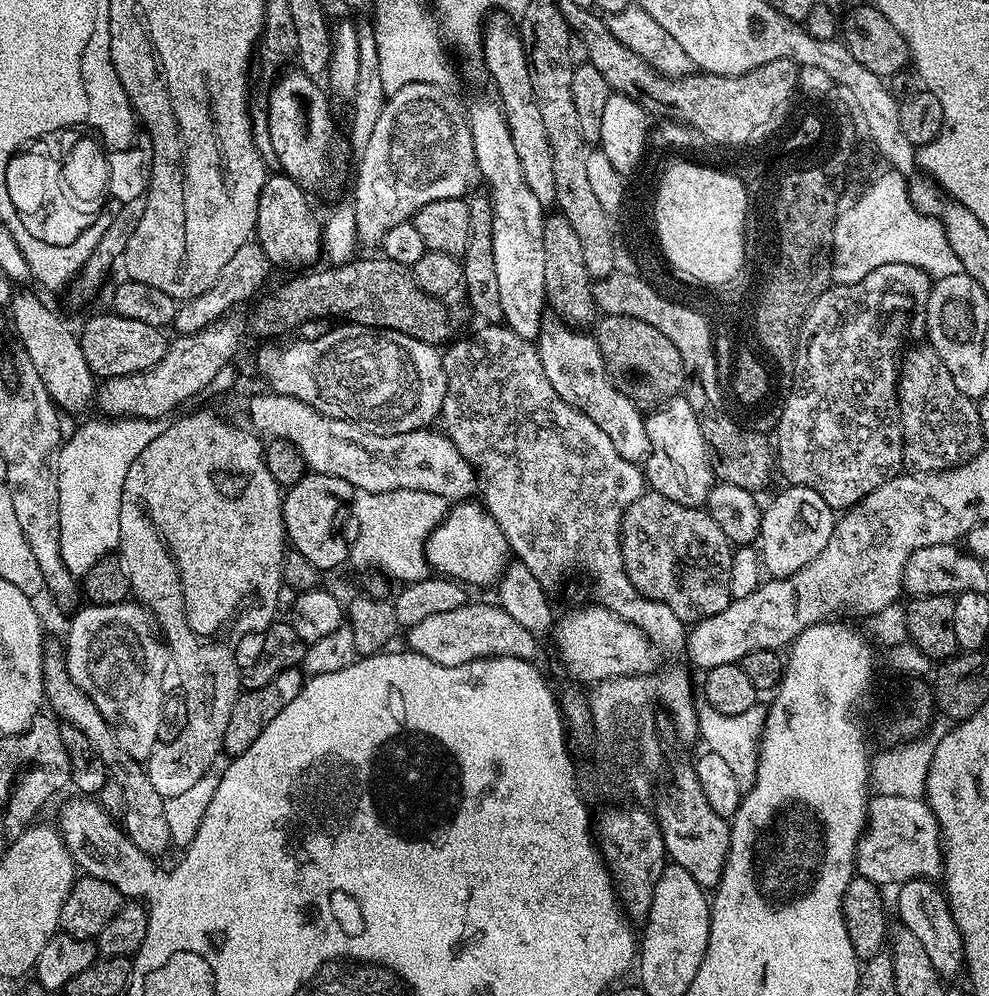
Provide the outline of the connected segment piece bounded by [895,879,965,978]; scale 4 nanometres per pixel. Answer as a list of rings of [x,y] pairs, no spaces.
[[[907,880],[899,885],[896,892],[896,912],[900,915],[899,923],[922,942],[923,949],[930,956],[930,962],[934,964],[934,970],[941,977],[949,978],[956,971],[965,967],[964,943],[960,937],[960,931],[956,920],[952,917],[952,908],[948,904],[947,895],[941,887],[931,880]]]

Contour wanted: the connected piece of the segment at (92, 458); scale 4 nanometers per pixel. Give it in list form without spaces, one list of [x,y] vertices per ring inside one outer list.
[[[71,413],[59,415],[58,526],[62,534],[62,562],[66,562],[66,570],[70,570],[73,578],[84,577],[98,558],[111,556],[119,549],[122,486],[126,474],[134,458],[138,458],[138,454],[142,454],[142,450],[146,450],[146,446],[150,446],[150,442],[154,442],[166,427],[163,419],[143,420],[137,416],[99,419],[86,421],[76,432],[77,419]]]

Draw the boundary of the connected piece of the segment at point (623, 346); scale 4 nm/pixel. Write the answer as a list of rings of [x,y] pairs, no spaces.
[[[607,314],[599,317],[595,328],[594,335],[604,359],[604,368],[612,379],[612,385],[626,394],[626,398],[638,406],[659,406],[683,389],[686,377],[680,351],[670,338],[666,338],[666,334],[662,334],[662,330],[654,330],[650,322],[642,322],[633,316]]]

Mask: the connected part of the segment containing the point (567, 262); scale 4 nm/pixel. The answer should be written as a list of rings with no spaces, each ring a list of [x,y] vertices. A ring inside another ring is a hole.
[[[559,214],[545,215],[542,246],[546,246],[546,286],[544,287],[544,294],[547,307],[551,311],[553,308],[557,312],[553,313],[563,323],[570,324],[577,330],[588,326],[584,324],[590,323],[589,325],[591,325],[598,316],[598,309],[592,293],[594,277],[586,270],[586,261],[582,259],[582,245],[578,243],[574,229],[570,227],[570,222],[566,222],[564,216]]]

